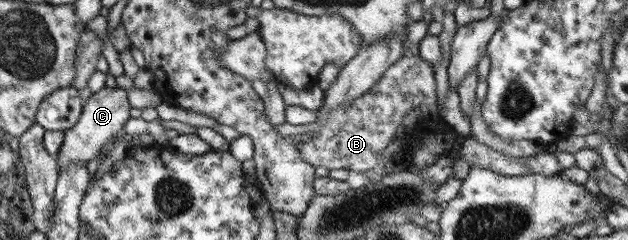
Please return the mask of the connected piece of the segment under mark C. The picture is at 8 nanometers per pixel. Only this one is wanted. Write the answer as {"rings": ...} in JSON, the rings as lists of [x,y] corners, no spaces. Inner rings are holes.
{"rings":[[[104,86],[97,92],[86,97],[85,104],[81,107],[81,112],[76,123],[64,132],[62,147],[56,156],[56,174],[60,175],[68,166],[74,162],[86,164],[93,157],[98,156],[106,150],[106,144],[116,137],[116,134],[123,129],[123,125],[129,118],[128,109],[130,105],[124,89],[117,86],[109,88]]]}

